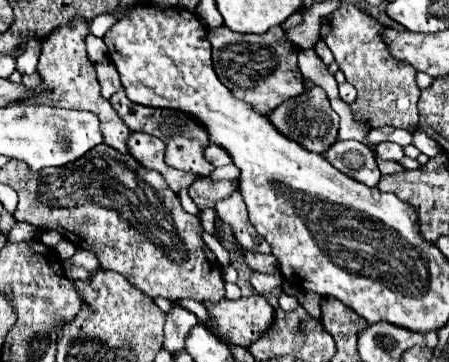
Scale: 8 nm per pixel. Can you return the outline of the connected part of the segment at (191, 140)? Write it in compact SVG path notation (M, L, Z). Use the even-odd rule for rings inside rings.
M120 88L112 98L110 104L114 106L114 110L120 114L120 118L126 122L126 126L132 132L146 132L152 134L156 138L160 138L166 144L166 164L184 172L192 172L196 176L210 176L214 172L214 166L206 160L204 150L212 144L210 142L210 134L206 132L206 128L192 118L186 112L176 112L176 110L162 110L162 108L150 108L150 106L142 106L142 104L134 104L132 100L126 98L126 90Z

